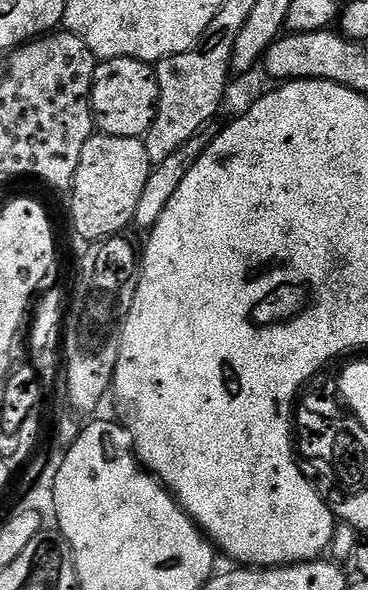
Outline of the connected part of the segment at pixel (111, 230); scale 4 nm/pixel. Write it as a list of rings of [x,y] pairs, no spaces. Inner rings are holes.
[[[97,132],[82,147],[82,159],[78,159],[78,171],[72,180],[72,225],[84,243],[95,243],[105,237],[115,237],[125,232],[127,225],[136,220],[138,199],[146,188],[146,179],[150,179],[154,162],[146,155],[146,147],[139,137],[115,137],[109,133]]]

